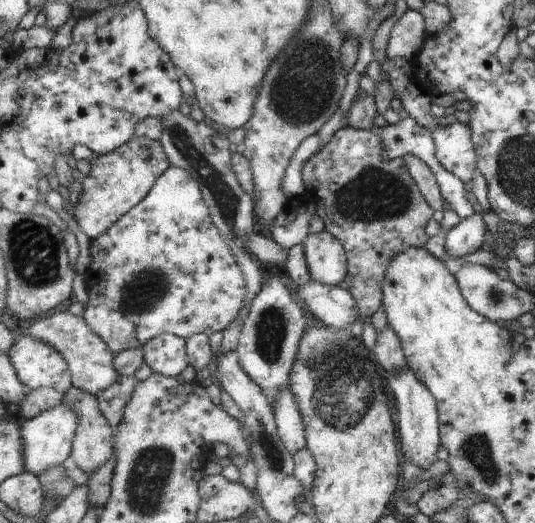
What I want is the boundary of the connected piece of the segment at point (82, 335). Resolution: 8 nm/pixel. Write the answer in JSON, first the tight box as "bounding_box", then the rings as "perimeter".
{"bounding_box":[17,310,121,394],"perimeter":[[[68,310],[63,312],[55,312],[51,316],[41,316],[35,319],[35,322],[27,322],[20,324],[17,330],[18,334],[29,334],[35,340],[41,340],[53,348],[57,348],[61,352],[61,356],[69,362],[69,370],[72,371],[73,385],[89,394],[99,394],[101,390],[111,388],[113,384],[117,384],[117,380],[121,378],[113,366],[115,354],[109,350],[109,346],[103,342],[102,338],[97,336],[88,322],[83,317],[72,315]]]}

